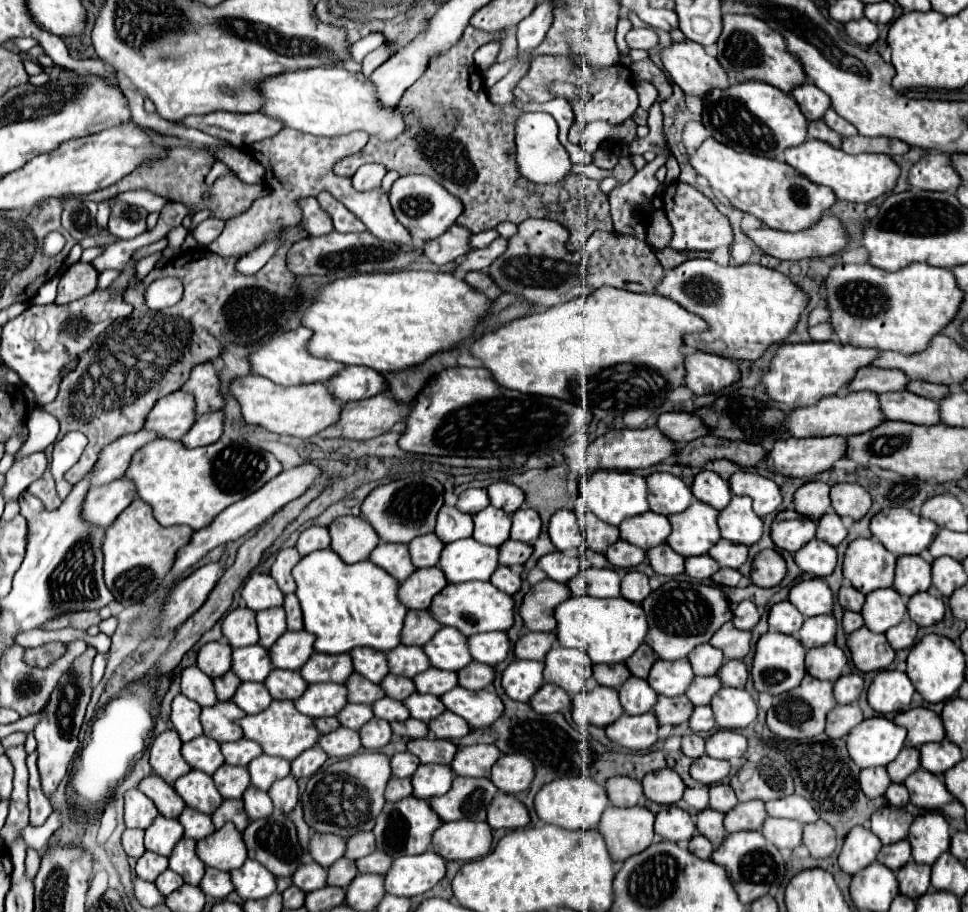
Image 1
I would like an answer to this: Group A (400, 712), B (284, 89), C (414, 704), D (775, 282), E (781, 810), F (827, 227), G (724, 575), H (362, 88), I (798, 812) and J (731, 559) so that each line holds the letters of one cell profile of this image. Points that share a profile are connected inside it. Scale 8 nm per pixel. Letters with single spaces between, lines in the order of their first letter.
A
B H
C
D
E I
F
G
J

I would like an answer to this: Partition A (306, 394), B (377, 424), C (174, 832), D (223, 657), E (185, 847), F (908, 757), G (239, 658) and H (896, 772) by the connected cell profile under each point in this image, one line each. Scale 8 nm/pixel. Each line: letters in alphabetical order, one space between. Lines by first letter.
A
B
C
D
E
F H
G

